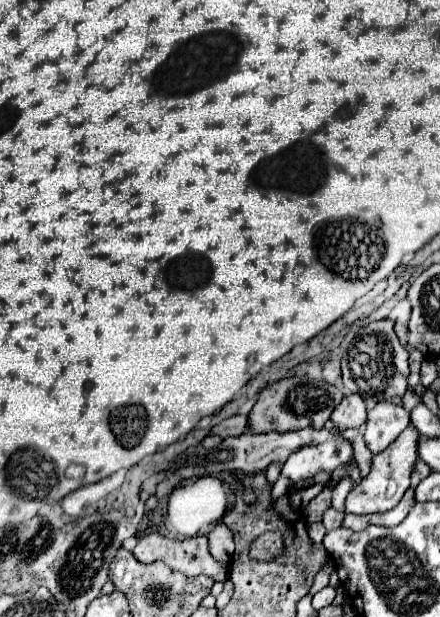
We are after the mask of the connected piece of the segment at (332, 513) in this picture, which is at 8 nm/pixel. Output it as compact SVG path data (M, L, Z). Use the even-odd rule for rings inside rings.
M334 507L326 509L326 511L324 511L324 515L322 515L322 523L324 523L326 531L332 531L332 529L340 527L342 519L344 519L344 513L342 513L342 511L336 511Z

